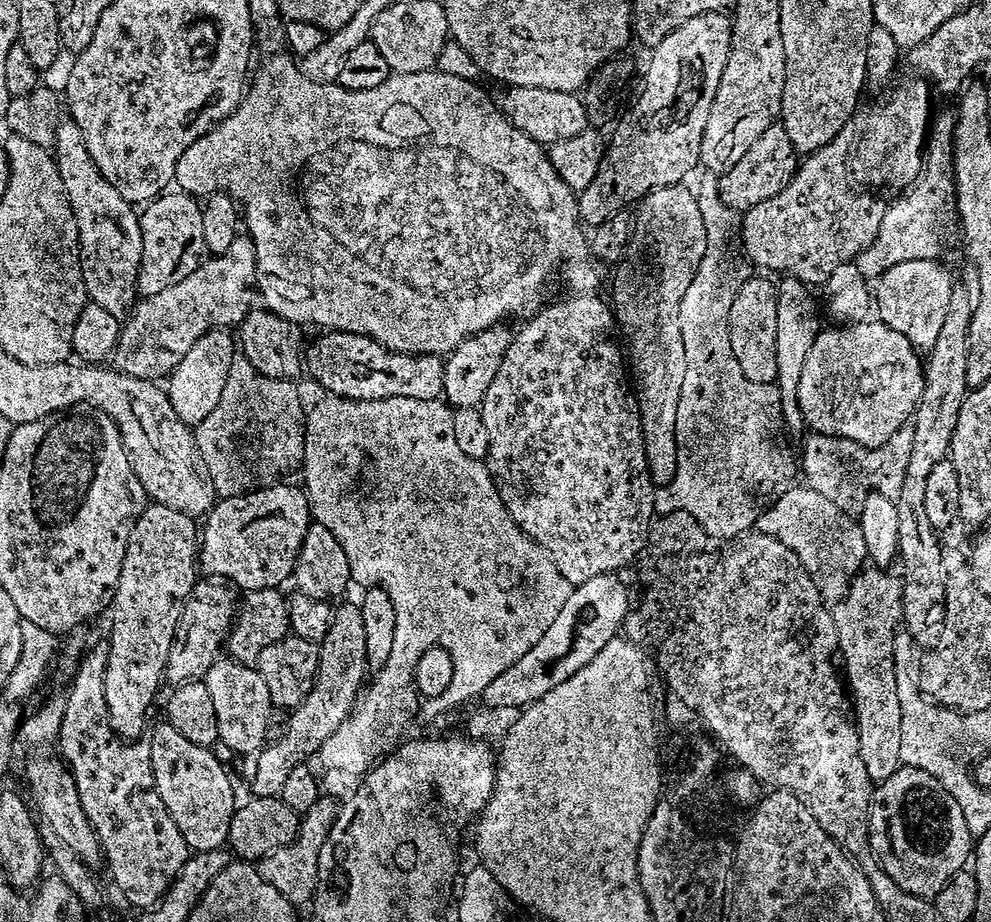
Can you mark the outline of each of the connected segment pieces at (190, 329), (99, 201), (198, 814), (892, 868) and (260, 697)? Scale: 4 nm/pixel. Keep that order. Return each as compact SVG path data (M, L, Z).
M242 238L237 241L229 255L209 259L199 272L186 277L184 283L151 297L147 301L148 305L145 306L144 313L140 316L140 321L136 324L132 345L129 346L128 353L124 356L123 373L132 375L134 378L155 382L170 377L180 364L185 363L193 355L191 352L195 350L196 343L207 332L212 332L215 328L233 327L232 329L235 329L244 323L244 319L257 307L258 288L254 283L257 276L256 249L252 247L251 239Z
M64 118L64 121L55 125L55 136L51 145L51 151L54 153L54 159L56 162L56 169L60 175L60 181L64 187L64 193L68 195L68 205L72 207L72 217L76 219L76 225L78 226L78 234L80 235L80 250L83 259L86 261L87 271L96 279L96 288L91 289L91 299L98 306L102 306L102 310L110 310L110 314L124 318L126 314L136 304L136 292L138 296L138 289L140 288L140 264L142 260L142 230L140 229L140 217L137 209L126 202L126 198L122 198L122 194L118 194L118 190L114 190L114 186L110 186L110 182L106 182L106 178L102 178L102 170L98 170L98 166L94 162L94 158L90 158L90 150L86 150L86 142L82 138L82 130L78 130L78 126L71 120L71 118Z
M168 726L160 736L160 756L168 772L159 773L159 783L166 789L167 799L178 813L187 835L200 850L220 850L227 840L229 843L238 807L236 788L223 762L212 751L211 747L192 740L175 726Z
M902 766L889 780L883 781L884 816L888 819L888 848L892 857L886 860L886 871L902 890L920 897L922 900L935 901L943 888L959 872L965 871L967 862L974 852L974 837L966 830L966 818L962 818L962 806L954 802L954 794L926 770Z
M221 658L214 662L206 679L215 694L223 743L226 742L230 747L237 748L240 752L249 752L249 754L263 748L269 739L268 727L272 724L274 688L269 677L259 667L240 664L239 661L231 658Z

